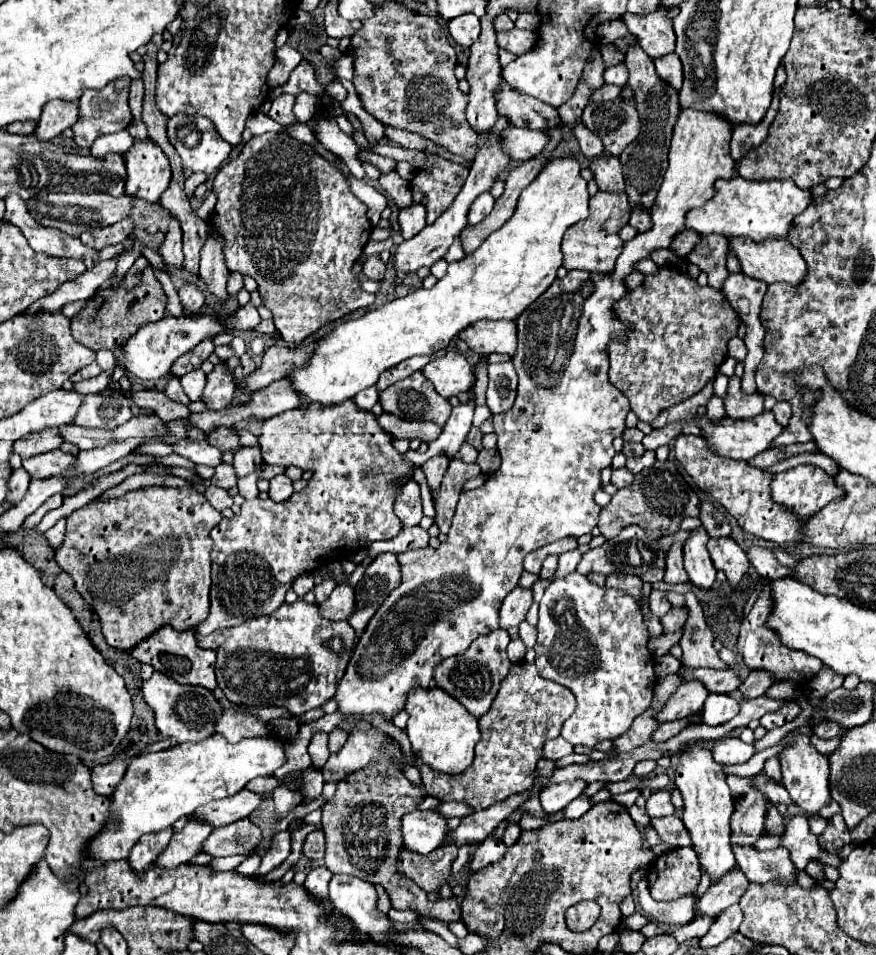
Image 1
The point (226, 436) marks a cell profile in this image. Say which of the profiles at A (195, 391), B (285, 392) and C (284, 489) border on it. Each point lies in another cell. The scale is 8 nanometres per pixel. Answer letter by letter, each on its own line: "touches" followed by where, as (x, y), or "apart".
A: apart
B: touches (219, 426)
C: apart

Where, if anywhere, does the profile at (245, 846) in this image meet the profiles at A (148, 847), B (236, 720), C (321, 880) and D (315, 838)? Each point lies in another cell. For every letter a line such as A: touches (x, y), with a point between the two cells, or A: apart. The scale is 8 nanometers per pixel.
A: apart
B: apart
C: apart
D: apart

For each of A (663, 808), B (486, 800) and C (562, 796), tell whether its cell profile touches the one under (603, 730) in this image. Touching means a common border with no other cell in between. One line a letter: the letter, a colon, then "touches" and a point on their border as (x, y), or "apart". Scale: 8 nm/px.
A: apart
B: touches (566, 688)
C: apart

